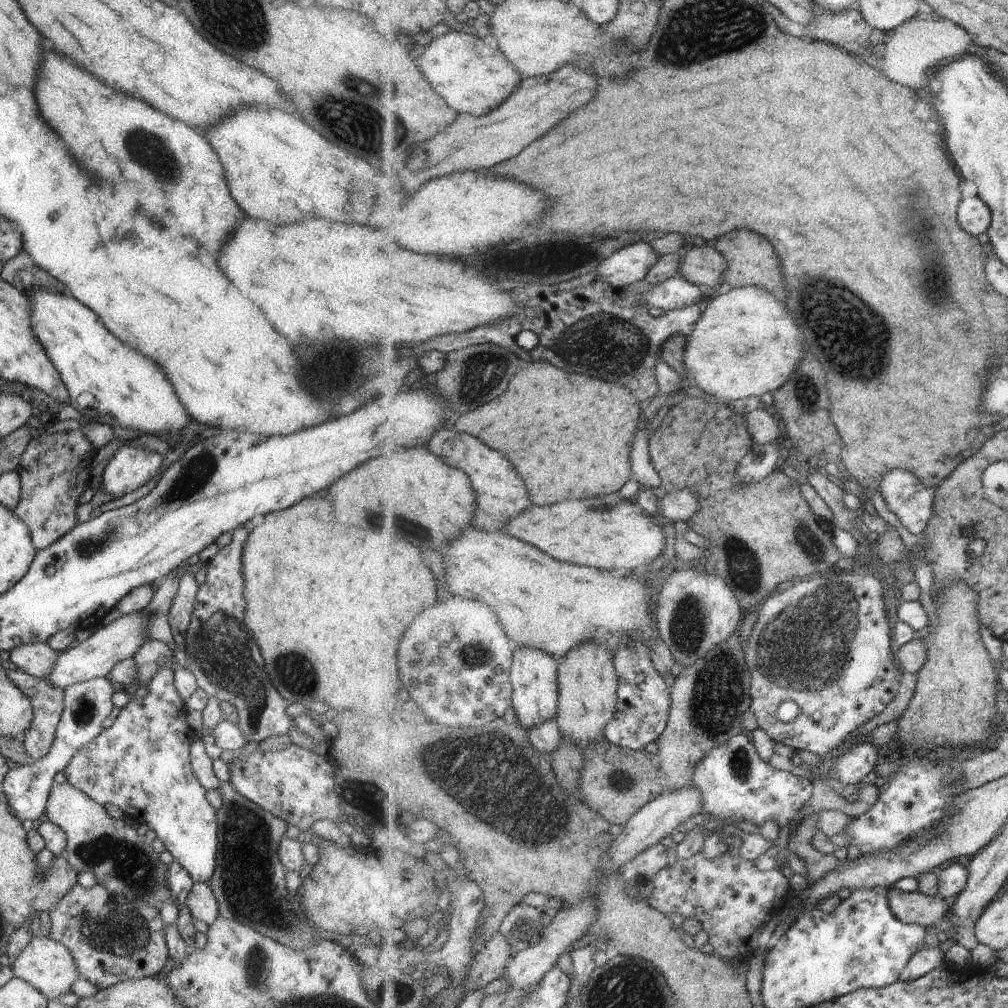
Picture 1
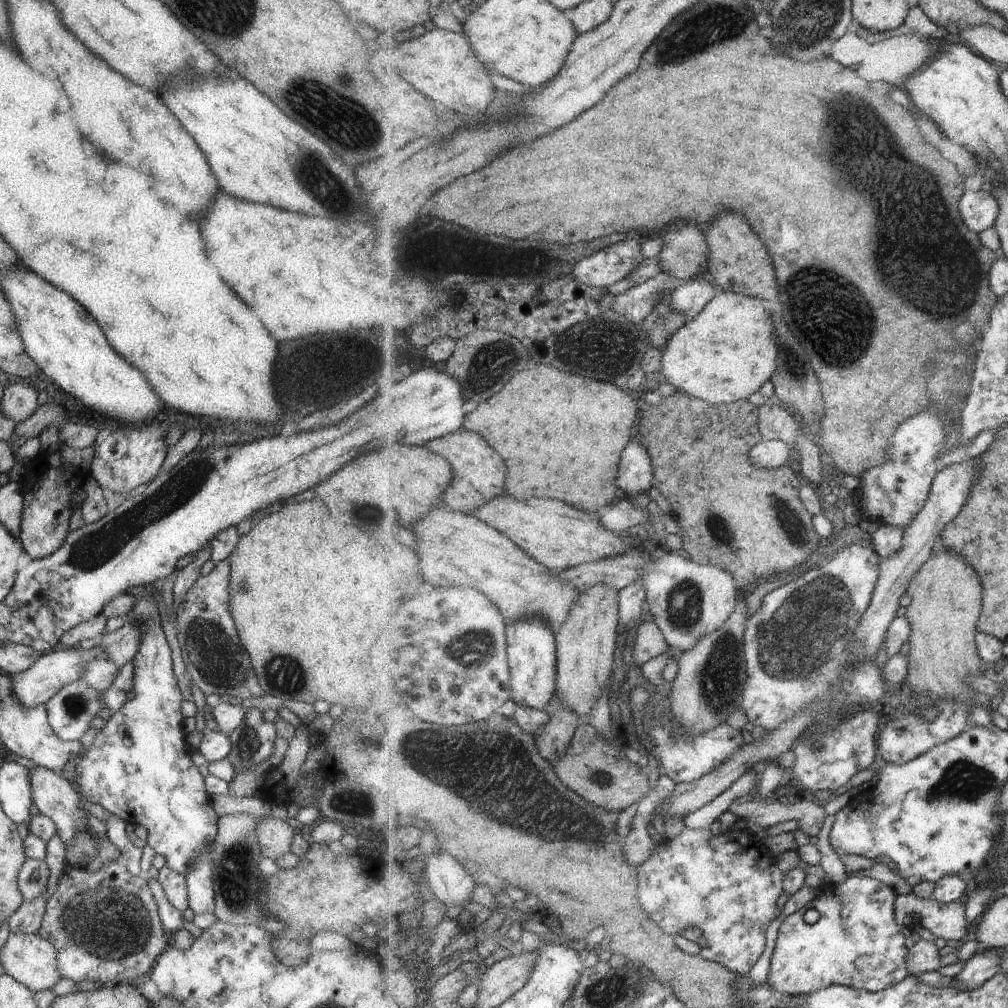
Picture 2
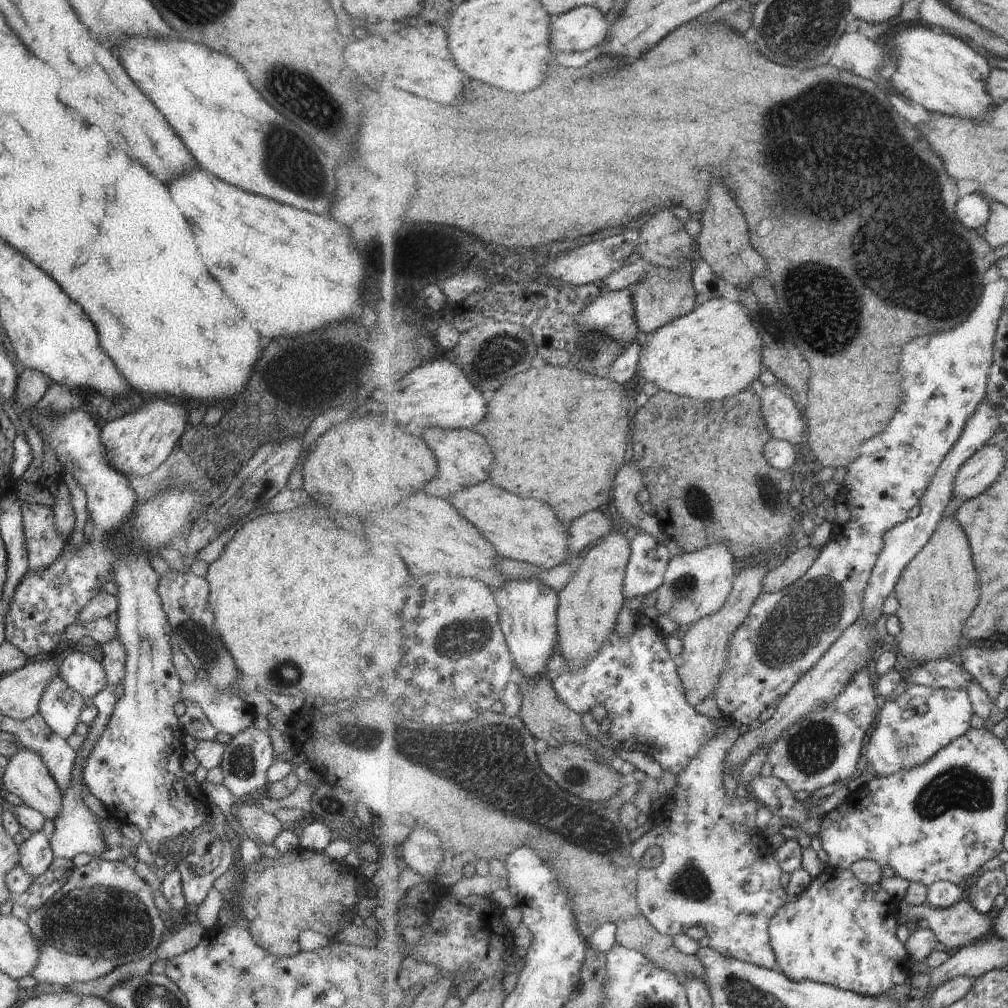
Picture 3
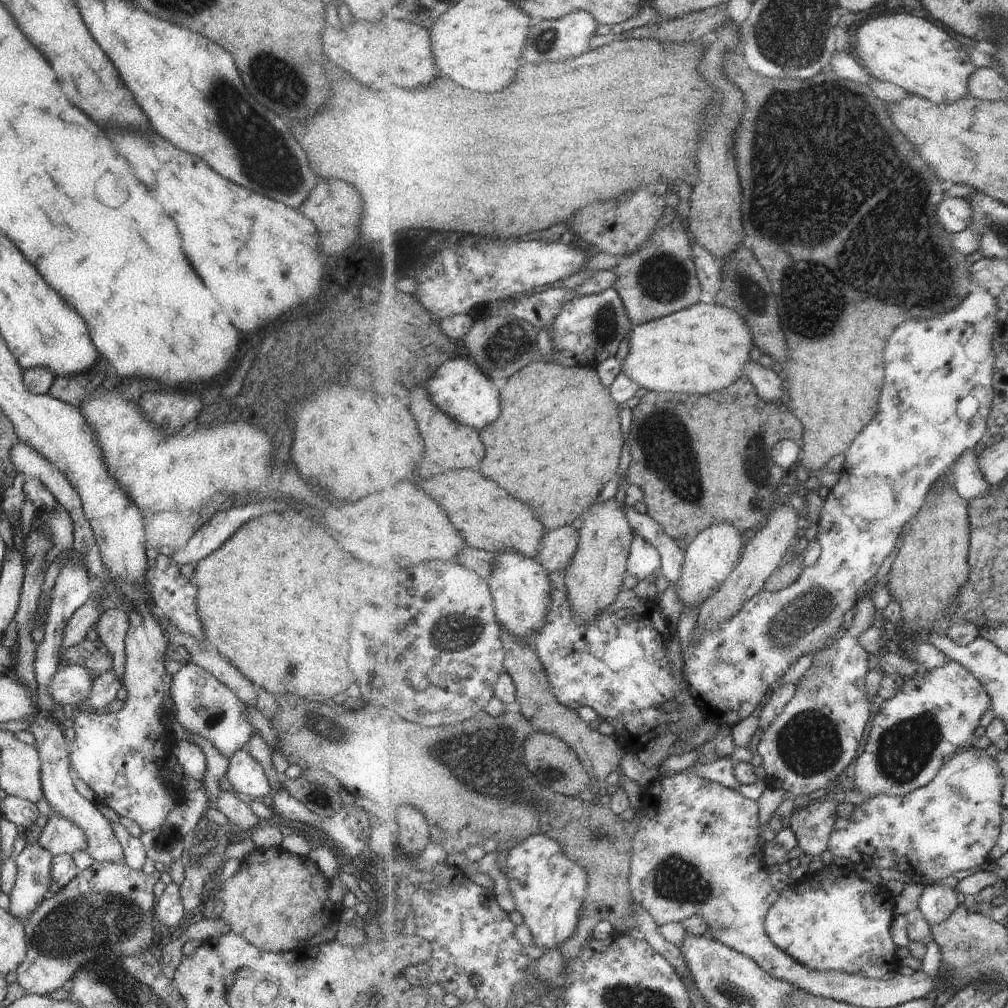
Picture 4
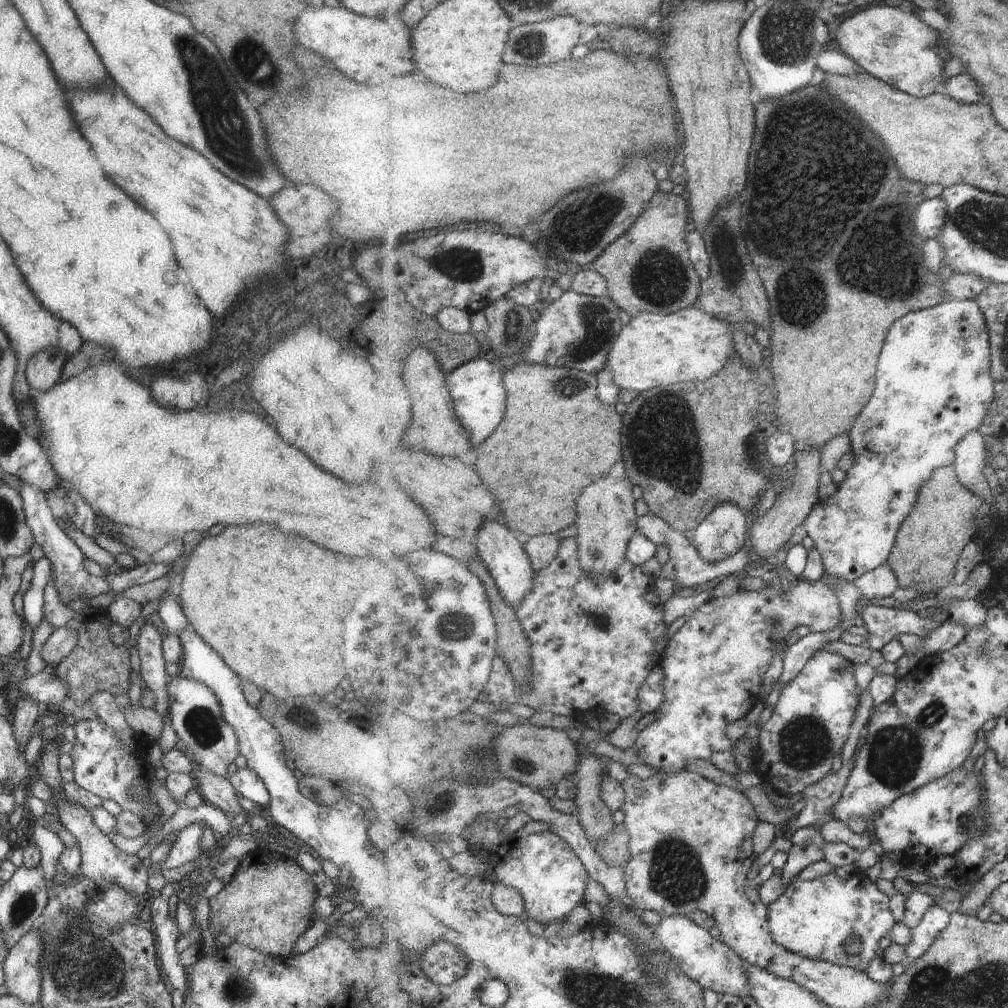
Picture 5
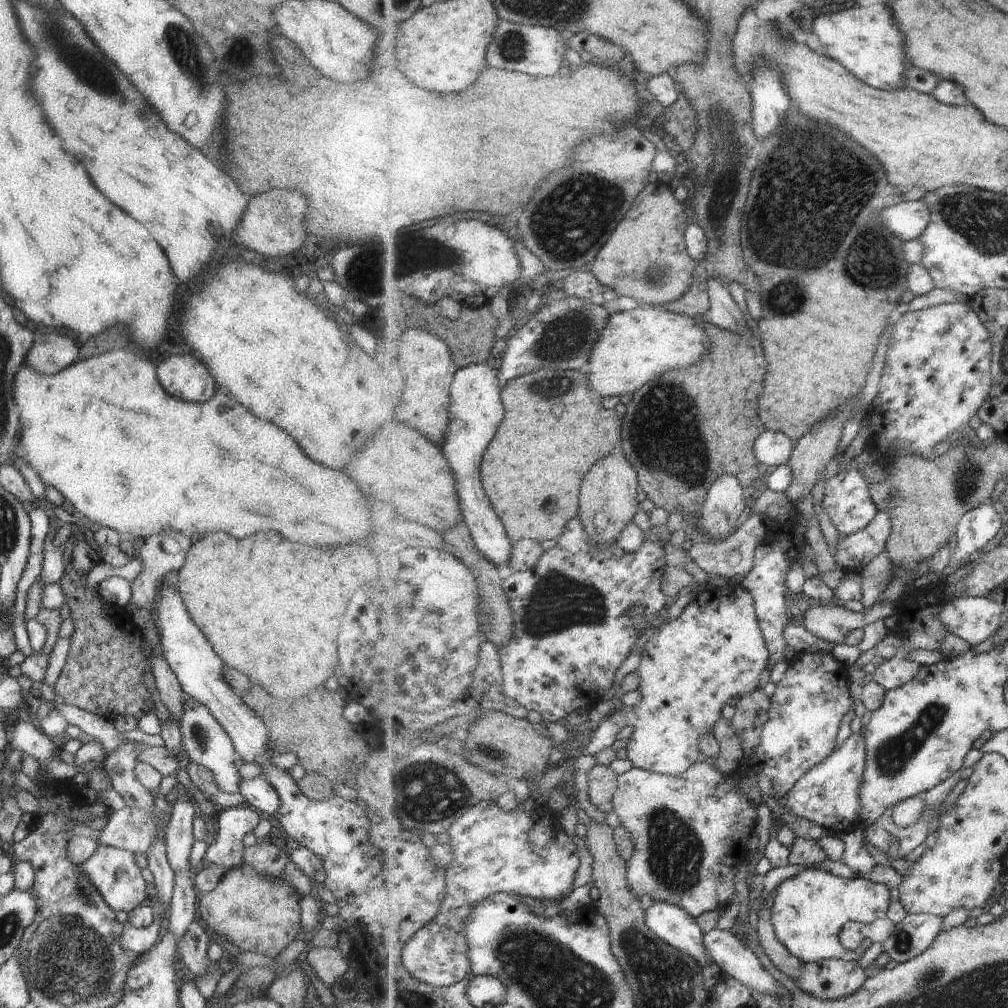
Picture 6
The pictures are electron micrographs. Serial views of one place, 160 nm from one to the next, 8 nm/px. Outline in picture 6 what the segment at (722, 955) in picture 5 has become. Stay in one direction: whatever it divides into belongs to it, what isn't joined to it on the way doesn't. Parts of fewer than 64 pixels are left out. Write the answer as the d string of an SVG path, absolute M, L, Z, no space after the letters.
M654 901L646 911L646 923L661 940L697 960L706 972L714 963L704 943L706 933L698 920L679 905Z

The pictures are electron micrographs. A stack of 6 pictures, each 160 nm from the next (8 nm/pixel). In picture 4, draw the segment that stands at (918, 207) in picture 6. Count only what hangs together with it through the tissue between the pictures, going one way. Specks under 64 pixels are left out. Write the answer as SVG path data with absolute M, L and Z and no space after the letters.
M948 197L938 207L939 222L950 233L961 232L972 226L974 208L965 197Z

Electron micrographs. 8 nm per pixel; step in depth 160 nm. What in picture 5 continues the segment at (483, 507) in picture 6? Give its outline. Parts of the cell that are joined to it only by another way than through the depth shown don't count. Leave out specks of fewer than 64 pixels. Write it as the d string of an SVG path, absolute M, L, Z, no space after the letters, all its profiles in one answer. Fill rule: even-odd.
M479 356L459 365L446 374L446 383L455 402L456 412L463 426L472 438L472 451L478 448L497 430L503 422L507 408L507 391L503 384L503 375L491 362ZM488 519L475 543L503 598L517 610L526 600L526 596L534 590L534 579L537 570L532 565L532 560L524 546L521 546L521 542L513 536L512 531L506 523Z

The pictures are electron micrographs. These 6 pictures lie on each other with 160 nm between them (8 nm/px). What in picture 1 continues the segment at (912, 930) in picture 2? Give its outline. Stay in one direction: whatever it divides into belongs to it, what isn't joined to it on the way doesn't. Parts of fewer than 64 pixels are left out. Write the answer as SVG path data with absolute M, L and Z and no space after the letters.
M894 887L887 890L890 909L904 923L917 923L924 927L929 924L937 926L948 918L951 902L941 896L930 897L918 890L908 893Z

